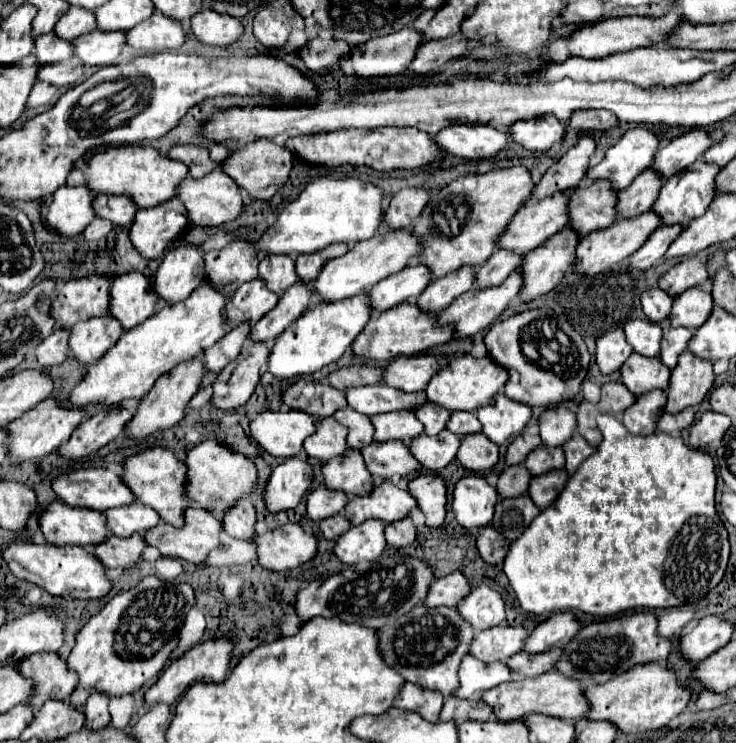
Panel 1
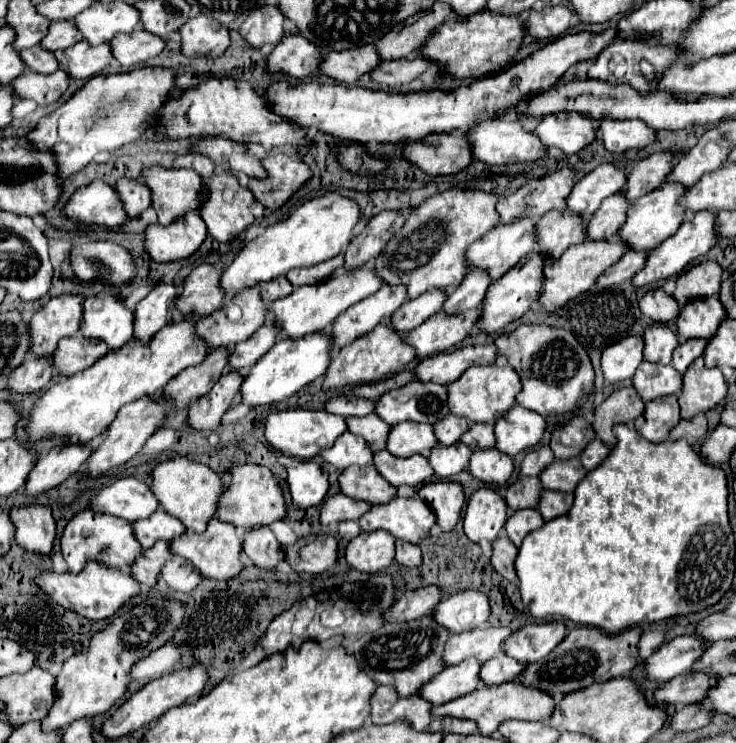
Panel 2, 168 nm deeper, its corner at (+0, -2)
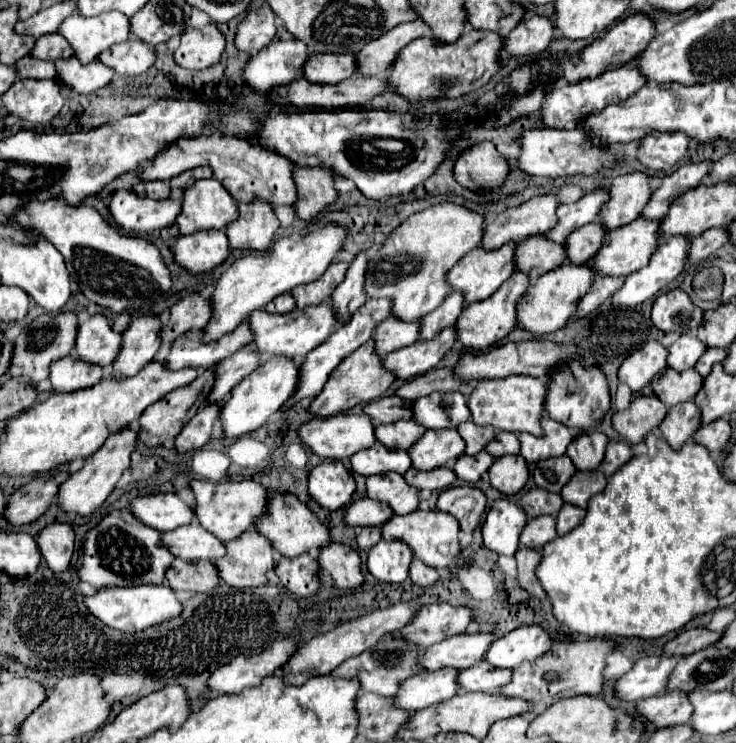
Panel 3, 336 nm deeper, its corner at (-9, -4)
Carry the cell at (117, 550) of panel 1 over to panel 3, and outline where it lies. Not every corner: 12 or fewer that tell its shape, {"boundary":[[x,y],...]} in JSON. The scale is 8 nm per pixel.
{"boundary":[[182,562],[166,570],[174,592],[208,592],[218,586],[212,562]]}

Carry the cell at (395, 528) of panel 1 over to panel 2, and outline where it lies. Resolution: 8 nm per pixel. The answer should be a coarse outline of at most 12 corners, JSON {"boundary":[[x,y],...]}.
{"boundary":[[397,540],[395,562],[417,568],[423,562],[421,548]]}

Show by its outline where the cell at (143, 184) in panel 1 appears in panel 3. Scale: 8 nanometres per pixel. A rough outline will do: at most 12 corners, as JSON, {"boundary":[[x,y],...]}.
{"boundary":[[214,178],[182,194],[182,234],[220,230],[238,204]]}

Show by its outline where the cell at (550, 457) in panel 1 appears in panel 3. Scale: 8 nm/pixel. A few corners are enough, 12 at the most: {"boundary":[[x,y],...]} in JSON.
{"boundary":[[600,470],[576,472],[560,490],[564,502],[586,508],[602,492]]}

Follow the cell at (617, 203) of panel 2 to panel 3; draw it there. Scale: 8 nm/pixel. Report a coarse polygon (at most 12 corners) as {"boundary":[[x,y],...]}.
{"boundary":[[600,222],[566,238],[568,260],[584,264],[602,248],[608,230]]}

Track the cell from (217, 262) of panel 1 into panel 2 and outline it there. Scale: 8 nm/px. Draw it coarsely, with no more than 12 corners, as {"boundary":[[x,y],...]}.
{"boundary":[[211,264],[197,266],[175,306],[183,316],[209,316],[221,308]]}

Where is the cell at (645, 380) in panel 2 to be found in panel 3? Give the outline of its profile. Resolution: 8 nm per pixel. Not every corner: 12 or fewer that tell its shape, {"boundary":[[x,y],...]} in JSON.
{"boundary":[[668,366],[652,380],[654,394],[666,406],[692,400],[702,376],[692,368]]}

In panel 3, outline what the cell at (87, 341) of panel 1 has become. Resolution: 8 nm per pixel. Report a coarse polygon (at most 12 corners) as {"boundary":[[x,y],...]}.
{"boundary":[[72,356],[50,366],[54,392],[94,386],[102,366],[86,366]]}

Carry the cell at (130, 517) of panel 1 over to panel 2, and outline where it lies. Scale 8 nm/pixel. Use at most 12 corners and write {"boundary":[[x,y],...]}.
{"boundary":[[165,510],[133,524],[143,548],[175,540],[187,528]]}

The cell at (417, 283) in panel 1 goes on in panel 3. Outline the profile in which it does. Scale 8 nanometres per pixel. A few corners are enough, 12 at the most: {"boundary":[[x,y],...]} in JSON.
{"boundary":[[370,298],[350,322],[306,356],[296,394],[284,408],[318,396],[348,354],[390,316],[386,298]]}

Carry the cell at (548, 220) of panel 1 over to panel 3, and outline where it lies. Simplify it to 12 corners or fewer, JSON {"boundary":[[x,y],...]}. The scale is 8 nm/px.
{"boundary":[[516,242],[478,246],[448,274],[466,302],[492,296],[514,272]]}

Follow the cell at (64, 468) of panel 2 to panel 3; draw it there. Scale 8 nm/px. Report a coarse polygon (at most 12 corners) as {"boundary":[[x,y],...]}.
{"boundary":[[56,474],[30,480],[8,498],[12,524],[28,524],[58,494]]}

